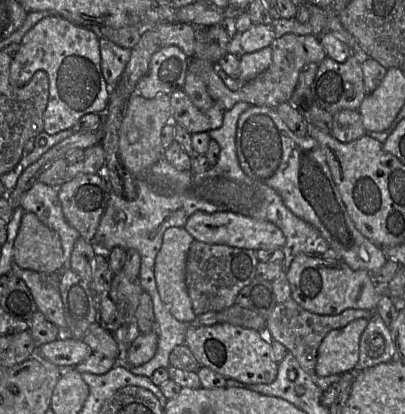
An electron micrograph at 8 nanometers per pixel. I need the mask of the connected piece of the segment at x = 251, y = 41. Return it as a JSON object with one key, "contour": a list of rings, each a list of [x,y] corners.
{"contour":[[[255,24],[245,32],[237,32],[229,41],[227,52],[241,57],[271,45],[275,39],[272,25]]]}

